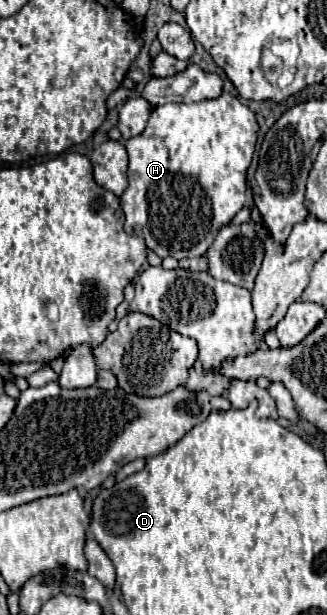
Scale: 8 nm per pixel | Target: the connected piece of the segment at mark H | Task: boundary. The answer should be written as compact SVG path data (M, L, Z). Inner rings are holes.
M222 93L218 99L198 103L170 103L154 107L146 129L126 141L128 151L128 187L120 197L126 215L126 233L142 235L148 249L158 257L200 257L212 245L218 231L228 225L246 203L246 171L254 157L258 139L258 121L238 97Z

